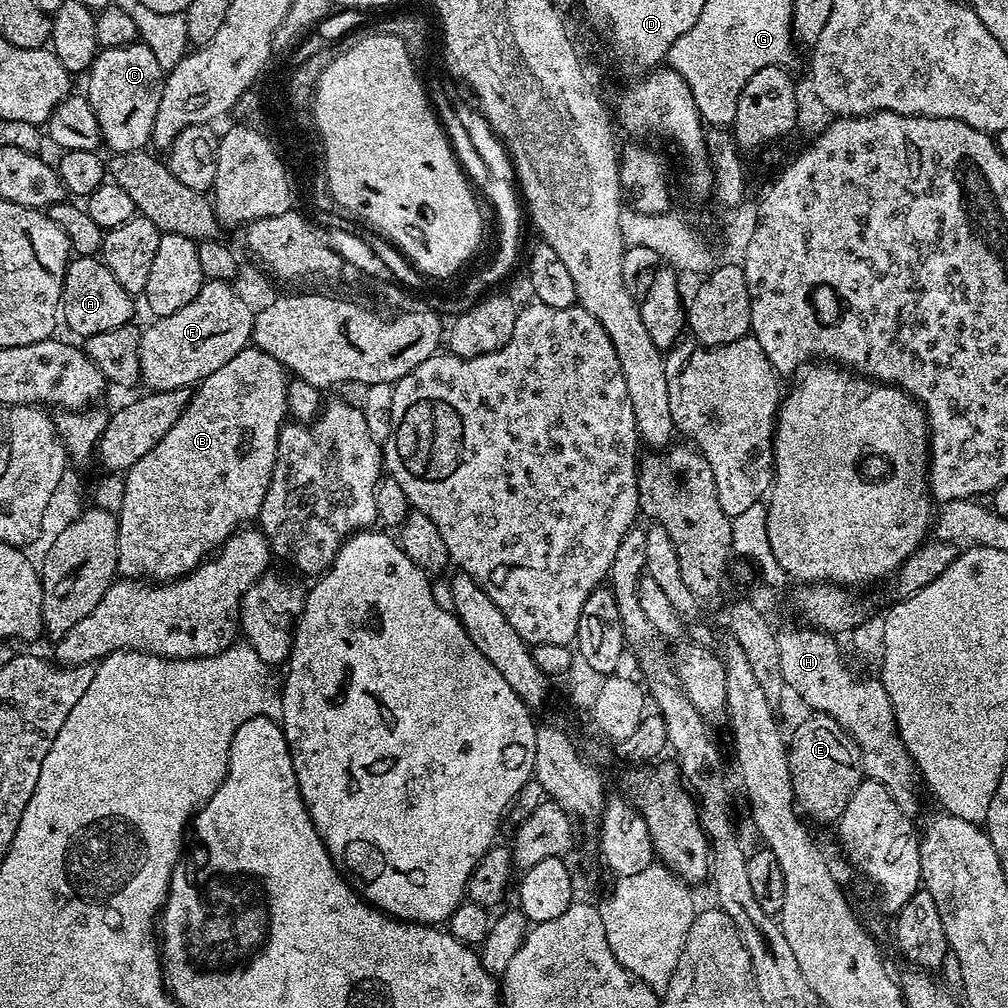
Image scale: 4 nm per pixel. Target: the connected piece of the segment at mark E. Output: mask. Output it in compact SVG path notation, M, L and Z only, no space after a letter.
M819 714L809 717L797 726L787 745L792 795L805 817L813 816L824 824L831 820L833 823L839 821L846 810L846 802L850 802L854 790L858 790L861 780L865 779L860 748L834 718Z

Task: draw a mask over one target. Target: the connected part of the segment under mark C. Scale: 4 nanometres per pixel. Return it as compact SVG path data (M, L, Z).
M137 42L97 51L96 61L88 69L86 79L86 95L94 110L94 118L98 118L103 143L109 144L113 153L147 149L162 87L162 69L150 46Z

